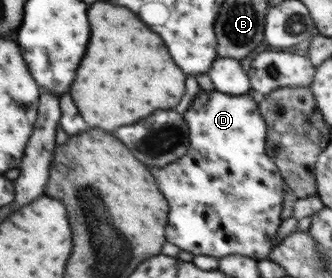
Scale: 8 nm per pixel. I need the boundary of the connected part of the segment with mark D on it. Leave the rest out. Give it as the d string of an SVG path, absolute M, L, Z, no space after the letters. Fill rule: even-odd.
M199 88L183 117L189 131L189 152L165 168L151 168L169 204L166 241L194 256L205 254L220 259L239 254L258 261L267 259L282 225L285 182L266 153L266 124L258 109L258 99L248 93L231 96Z

